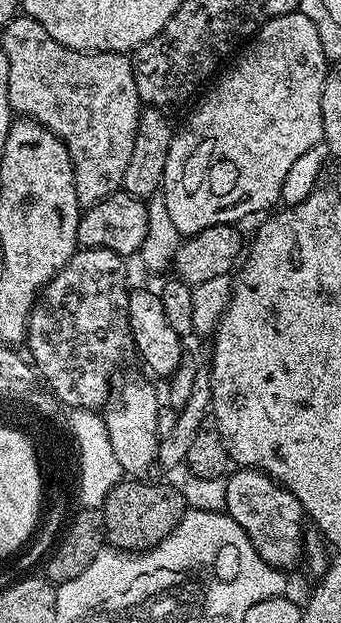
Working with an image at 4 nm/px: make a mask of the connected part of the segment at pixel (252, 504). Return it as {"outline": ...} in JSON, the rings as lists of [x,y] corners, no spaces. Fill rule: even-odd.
{"outline":[[[236,468],[226,478],[225,484],[225,512],[239,524],[245,535],[249,535],[249,543],[253,543],[257,555],[261,555],[261,559],[265,559],[265,563],[275,569],[290,571],[295,564],[299,565],[304,560],[305,514],[298,499],[269,474],[262,473],[259,469]]]}

